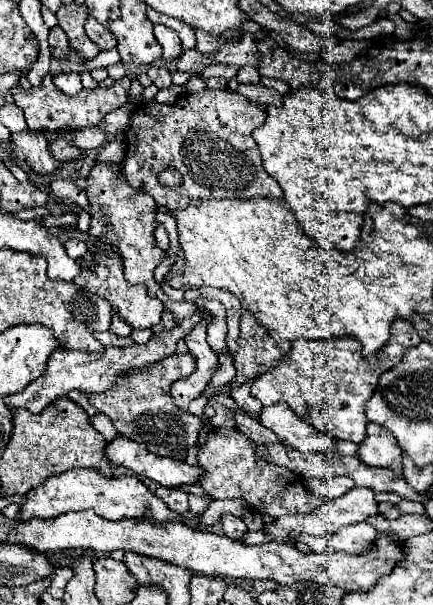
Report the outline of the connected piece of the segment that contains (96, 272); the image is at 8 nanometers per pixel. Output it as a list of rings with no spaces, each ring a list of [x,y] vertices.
[[[94,250],[94,254],[96,254],[98,264],[94,268],[82,268],[82,272],[74,278],[74,284],[86,288],[92,294],[98,294],[100,298],[106,298],[112,304],[112,308],[116,308],[120,312],[120,316],[132,328],[152,328],[154,324],[158,324],[162,310],[164,310],[164,304],[158,298],[148,296],[146,286],[132,286],[126,282],[124,274],[122,274],[122,262],[116,254],[98,252],[98,250]]]

